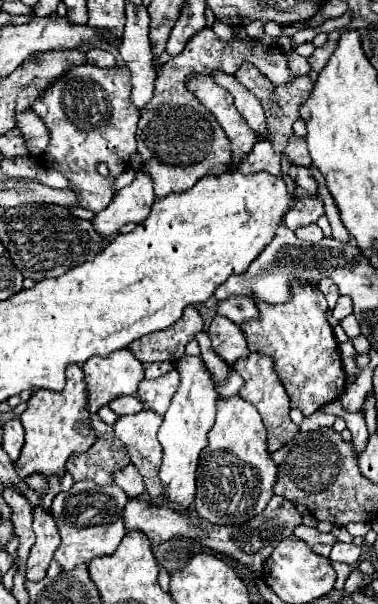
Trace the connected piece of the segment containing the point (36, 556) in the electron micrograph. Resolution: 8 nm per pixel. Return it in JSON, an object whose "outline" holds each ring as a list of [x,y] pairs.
{"outline":[[[39,509],[33,517],[33,531],[35,531],[35,545],[27,559],[27,579],[29,581],[41,581],[49,569],[49,563],[53,559],[55,549],[59,547],[59,531],[55,527],[55,521],[51,513]]]}

